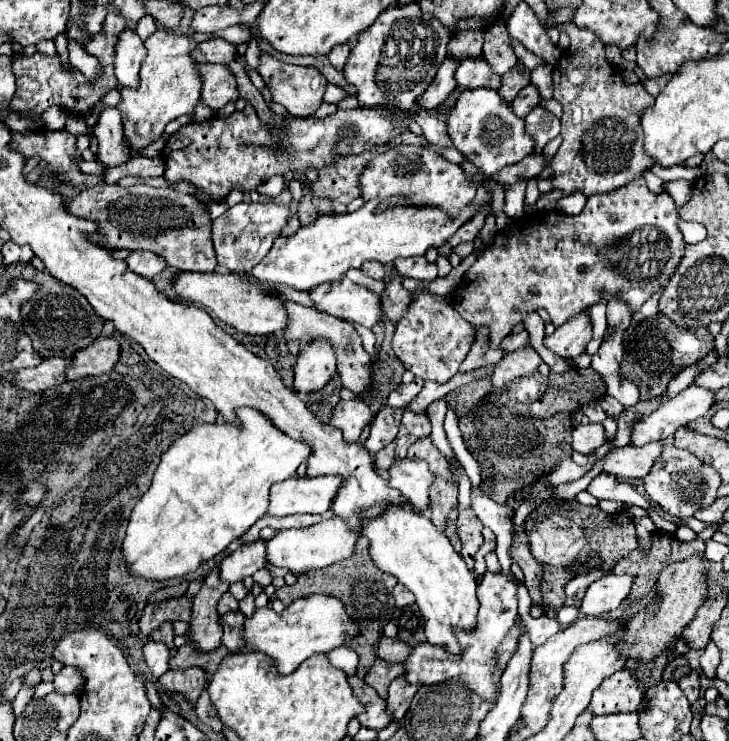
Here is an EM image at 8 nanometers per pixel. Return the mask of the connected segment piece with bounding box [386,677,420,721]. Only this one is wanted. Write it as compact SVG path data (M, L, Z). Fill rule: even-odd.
M398 677L392 681L386 701L388 701L388 713L392 713L394 721L402 721L402 717L406 715L406 711L410 707L410 701L418 689L420 689L420 685L408 685L404 681L404 677Z

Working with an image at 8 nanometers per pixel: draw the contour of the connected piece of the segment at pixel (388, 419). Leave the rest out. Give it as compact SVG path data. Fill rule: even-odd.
M390 405L380 407L380 411L376 413L376 419L370 423L370 437L364 443L370 455L374 455L376 451L384 449L390 441L394 441L400 427L400 419L402 419L400 409L394 409Z

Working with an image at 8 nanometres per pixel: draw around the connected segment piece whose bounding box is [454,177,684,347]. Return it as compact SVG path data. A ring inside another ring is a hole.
M638 177L636 181L632 181L632 185L626 185L614 193L604 193L604 195L590 195L582 213L580 215L564 215L564 213L554 213L554 211L536 211L536 213L530 213L530 215L524 215L522 219L516 219L512 221L506 229L498 231L492 245L486 247L482 251L482 255L478 255L474 267L470 267L458 287L458 291L454 291L454 307L460 311L460 315L470 321L472 325L488 325L490 327L490 335L492 335L492 345L498 347L502 337L508 335L512 331L514 325L518 325L522 321L522 315L526 313L532 313L536 311L538 307L546 309L548 315L550 315L550 321L554 327L560 327L560 323L566 323L566 319L574 313L580 313L580 311L586 311L592 303L600 301L602 297L606 299L612 299L616 295L620 295L634 311L642 307L642 303L652 297L662 285L666 285L672 277L672 273L676 271L680 259L682 259L682 253L684 253L684 241L682 241L682 233L678 231L678 225L676 225L676 205L672 201L672 197L668 193L652 193L646 183L644 183L644 177Z

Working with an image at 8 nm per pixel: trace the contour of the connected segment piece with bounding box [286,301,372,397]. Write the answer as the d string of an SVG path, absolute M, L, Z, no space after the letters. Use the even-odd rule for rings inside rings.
M286 301L286 309L288 309L288 317L290 317L288 327L286 327L286 341L302 341L302 345L306 345L306 343L316 341L316 339L328 339L336 351L338 373L342 377L342 385L358 397L366 395L366 391L372 383L372 357L364 351L362 339L354 331L354 327L342 319L336 319L332 315L320 313L316 309L310 309L310 307L292 303L292 301Z

